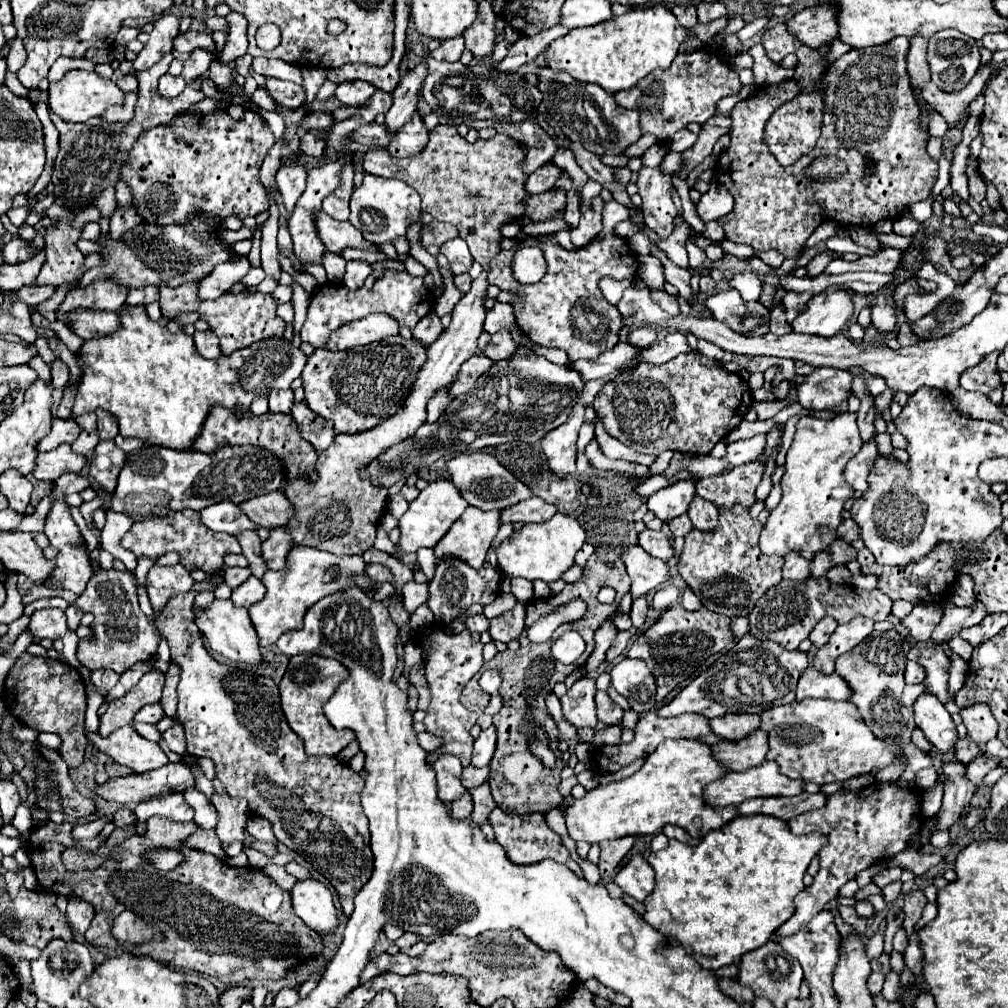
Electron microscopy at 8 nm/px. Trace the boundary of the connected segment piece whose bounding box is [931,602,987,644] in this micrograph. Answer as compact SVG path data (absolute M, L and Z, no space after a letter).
M977 602L971 608L947 606L943 610L943 618L941 618L939 626L935 626L935 630L931 632L931 640L935 644L949 642L951 638L955 638L959 634L959 630L975 626L975 622L981 622L985 616L987 616L987 612L985 612L985 606L981 602Z

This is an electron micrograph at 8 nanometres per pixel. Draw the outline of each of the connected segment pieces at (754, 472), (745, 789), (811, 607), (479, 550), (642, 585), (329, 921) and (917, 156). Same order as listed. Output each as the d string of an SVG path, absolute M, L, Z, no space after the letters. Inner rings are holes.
M759 456L757 462L735 466L725 476L701 478L695 484L695 488L699 496L713 502L715 506L731 508L733 504L743 504L749 508L757 502L755 488L763 478L763 470L765 470L765 462L761 462Z
M763 762L755 770L729 772L705 788L705 802L709 806L739 806L743 800L759 796L797 796L803 792L801 780L791 780L781 774L777 762Z
M809 576L803 582L787 582L781 580L775 584L763 598L755 604L753 612L749 614L751 620L751 634L761 640L775 640L783 644L787 650L797 650L797 646L809 636L813 626L823 618L831 616L839 624L847 624L855 616L871 618L873 622L887 620L891 614L891 598L881 594L879 590L861 590L851 584L833 584L825 576L815 578Z
M469 506L435 546L435 562L443 558L459 558L471 568L481 568L499 528L499 514L499 510L483 512Z
M641 546L623 548L623 564L631 578L631 594L639 598L669 580L669 568L663 560L653 558Z
M317 880L297 882L291 890L295 914L317 934L335 934L337 908L333 906L331 892Z
M899 36L899 38L893 38L893 40L887 42L887 44L881 44L881 46L853 48L851 52L843 54L837 62L833 62L833 64L827 68L827 74L823 76L823 80L819 82L821 90L825 92L825 96L823 96L825 108L823 108L823 122L821 122L823 126L821 126L819 142L817 142L817 146L815 146L807 156L799 158L799 162L795 162L795 164L791 164L791 166L787 166L787 168L781 166L781 164L775 160L775 156L769 152L767 144L763 142L763 130L765 130L765 124L767 124L767 120L771 118L771 114L773 114L781 104L785 104L785 102L789 102L791 98L795 98L795 94L801 94L803 88L799 88L799 84L797 84L795 80L785 80L785 82L781 82L781 84L773 84L773 86L767 86L767 88L757 88L747 100L739 102L739 104L731 110L731 118L733 118L731 146L719 156L719 164L717 164L717 180L719 180L719 182L731 192L731 196L735 198L735 210L733 210L731 214L727 214L725 218L719 218L719 224L725 228L727 240L737 242L737 244L749 244L751 248L761 250L761 252L765 252L765 250L777 250L777 252L781 252L785 258L793 258L793 256L801 254L801 250L805 248L807 238L813 234L813 230L815 230L821 222L831 220L831 222L837 222L839 226L863 226L863 228L869 228L869 226L877 224L879 220L893 220L893 218L901 216L901 212L903 212L905 208L909 208L911 204L929 198L931 188L933 188L933 184L935 184L935 180L937 180L937 162L931 160L929 154L927 154L927 150L925 150L927 140L929 140L929 132L927 132L927 130L919 130L919 108L917 108L917 104L915 104L913 92L911 92L911 88L909 88L909 78L907 78L907 50L909 50L909 38ZM827 154L839 156L839 158L847 164L847 174L845 174L841 180L837 180L837 182L809 182L809 180L803 176L807 164L813 162L813 158L817 158L817 156L827 156ZM865 160L871 160L871 162L875 164L875 170L873 170L873 174L871 174L869 178L865 176L865 172L867 172Z

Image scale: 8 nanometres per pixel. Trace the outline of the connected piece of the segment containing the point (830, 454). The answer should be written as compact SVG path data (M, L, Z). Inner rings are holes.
M839 412L829 420L811 416L799 418L793 444L787 452L787 470L781 480L783 498L761 532L759 546L765 554L785 556L793 550L803 558L813 560L817 550L823 550L837 540L835 530L841 524L843 504L853 496L851 486L843 478L843 468L861 446L857 414L853 412Z

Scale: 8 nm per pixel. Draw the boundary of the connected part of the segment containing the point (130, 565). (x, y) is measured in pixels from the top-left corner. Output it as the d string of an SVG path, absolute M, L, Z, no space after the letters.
M111 509L106 512L106 523L101 530L101 547L124 563L127 570L134 571L137 560L134 554L124 549L120 542L123 536L130 530L133 520L125 514L117 513Z

